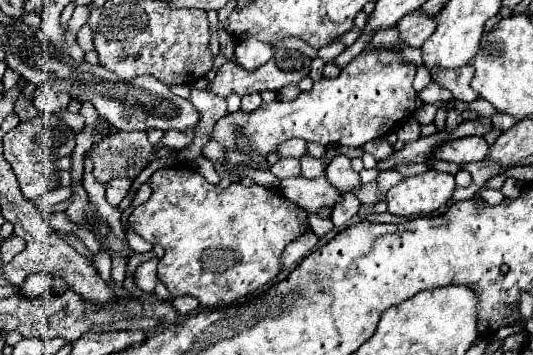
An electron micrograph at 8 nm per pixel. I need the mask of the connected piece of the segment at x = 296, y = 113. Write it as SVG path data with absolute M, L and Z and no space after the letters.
M381 48L361 52L337 78L321 78L313 84L311 92L301 92L293 102L273 100L261 104L255 112L237 110L223 116L215 122L209 138L217 140L225 152L239 152L237 136L245 134L249 146L263 158L275 152L277 146L289 138L303 138L323 146L363 146L369 140L387 136L401 120L413 116L417 100L417 92L411 86L413 78L415 66L405 62L397 52Z

